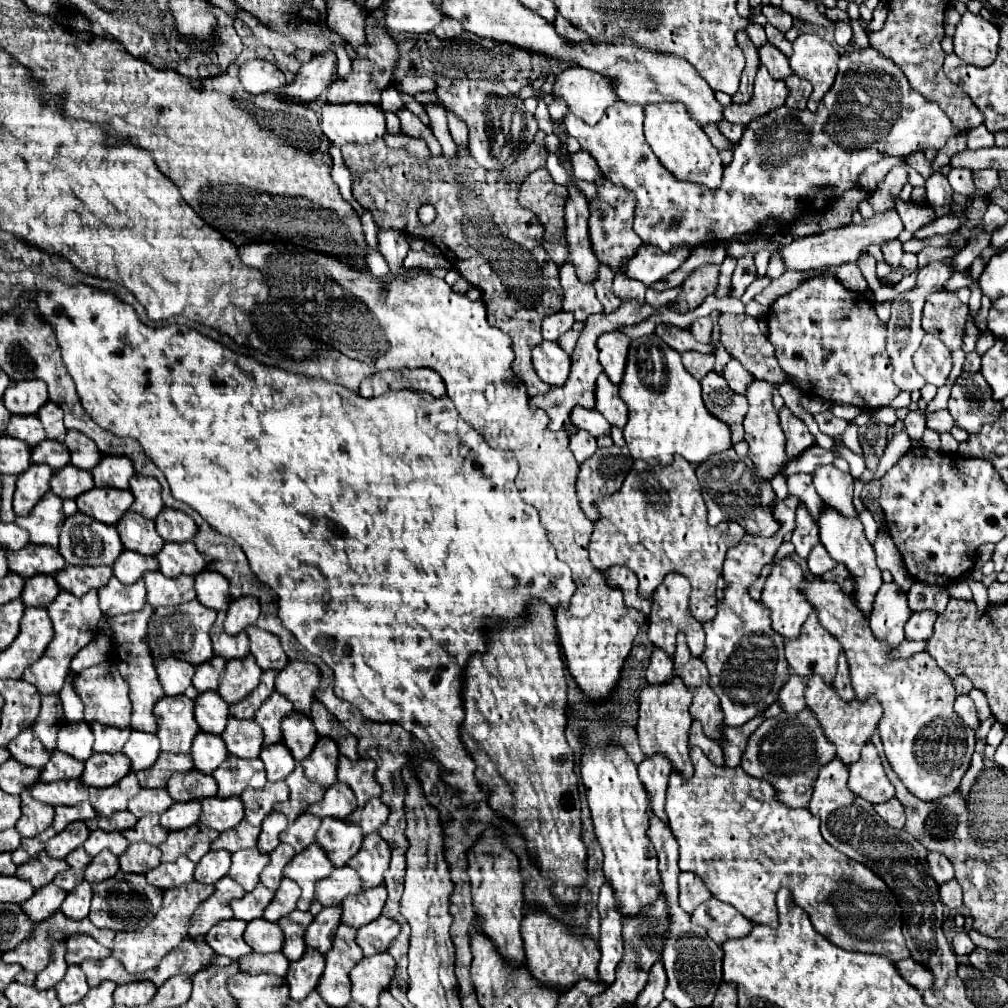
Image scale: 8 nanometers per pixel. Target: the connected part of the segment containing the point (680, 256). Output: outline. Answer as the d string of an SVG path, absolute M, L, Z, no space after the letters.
M641 245L633 257L623 259L619 271L627 277L639 279L645 285L653 285L671 271L679 269L679 265L689 257L691 247L675 247L669 253L659 251L657 247Z

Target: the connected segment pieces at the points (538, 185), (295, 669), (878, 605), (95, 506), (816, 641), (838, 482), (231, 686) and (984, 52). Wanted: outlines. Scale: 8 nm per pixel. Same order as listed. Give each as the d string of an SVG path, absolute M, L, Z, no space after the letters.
M539 167L537 171L533 171L521 185L521 193L519 193L519 203L533 209L537 213L537 217L541 219L543 227L545 227L545 241L543 247L549 253L551 261L557 265L563 265L569 257L567 251L567 239L565 239L565 203L567 203L567 187L553 183L547 167Z
M289 661L275 677L275 691L295 705L295 711L311 715L311 701L319 687L319 669L313 663Z
M895 581L883 583L869 615L873 635L897 647L905 639L903 625L907 623L911 613L913 611L907 605L907 593L903 593L899 585L895 585Z
M91 489L77 499L77 507L81 513L91 515L93 519L99 519L101 523L115 525L125 511L133 505L131 491L121 489Z
M811 611L803 623L799 637L785 639L787 663L799 677L811 677L817 673L827 683L833 683L839 651L839 641L821 627L815 611Z
M835 465L817 467L813 473L813 485L818 495L833 509L847 517L855 517L853 507L854 484L850 473L839 471Z
M251 653L243 659L231 659L231 661L227 661L227 673L221 679L217 693L229 705L233 705L233 703L245 699L259 685L261 673L263 671L257 667L255 659L251 659Z
M971 11L963 13L953 37L955 53L977 67L987 67L999 51L999 29Z

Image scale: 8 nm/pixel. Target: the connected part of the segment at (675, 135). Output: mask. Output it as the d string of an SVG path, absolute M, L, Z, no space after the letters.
M649 103L645 107L645 139L657 159L683 181L695 181L709 189L717 189L721 185L723 163L719 151L713 147L705 131L687 115L683 103Z

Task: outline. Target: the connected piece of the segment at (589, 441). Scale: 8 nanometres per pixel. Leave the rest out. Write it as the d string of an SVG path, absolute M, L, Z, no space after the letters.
M579 429L575 435L569 437L569 449L573 451L577 463L583 463L589 455L595 453L595 449L597 449L597 439L591 437L587 431Z

